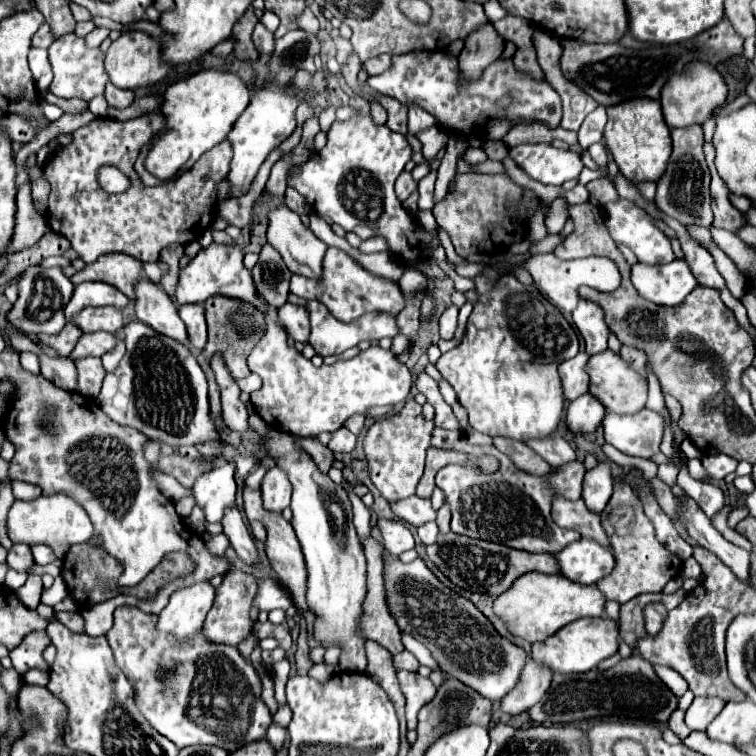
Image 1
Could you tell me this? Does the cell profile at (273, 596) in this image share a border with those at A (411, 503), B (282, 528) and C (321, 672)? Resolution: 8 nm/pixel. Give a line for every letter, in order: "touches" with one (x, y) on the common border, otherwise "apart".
A: apart
B: touches (286, 590)
C: apart

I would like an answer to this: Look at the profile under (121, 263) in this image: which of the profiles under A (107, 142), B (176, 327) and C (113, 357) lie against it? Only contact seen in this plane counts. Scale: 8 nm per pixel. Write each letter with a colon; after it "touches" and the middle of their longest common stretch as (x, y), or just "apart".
A: touches (112, 253)
B: touches (133, 287)
C: apart

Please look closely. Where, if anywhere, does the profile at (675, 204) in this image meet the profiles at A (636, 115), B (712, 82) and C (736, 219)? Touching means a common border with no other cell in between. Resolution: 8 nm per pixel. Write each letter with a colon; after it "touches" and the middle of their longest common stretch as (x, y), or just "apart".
A: touches (669, 156)
B: touches (685, 127)
C: touches (710, 182)

